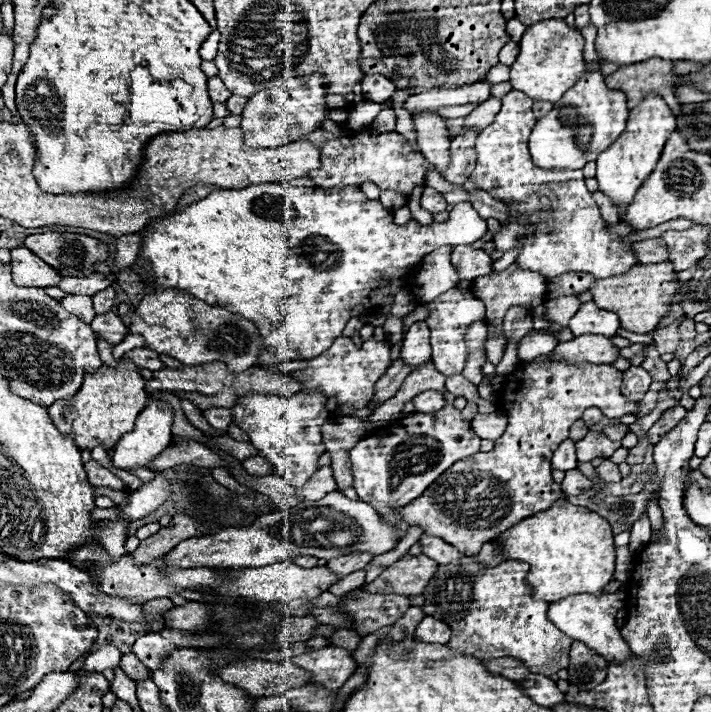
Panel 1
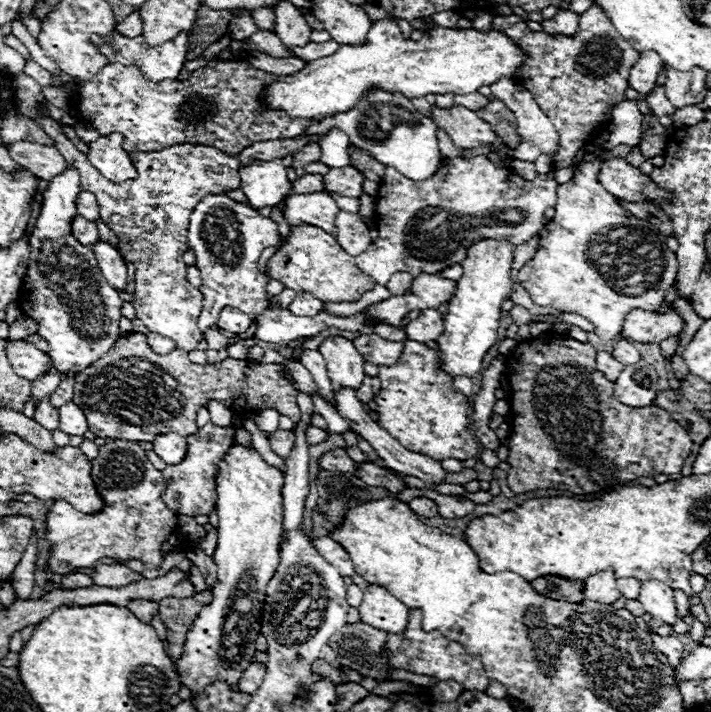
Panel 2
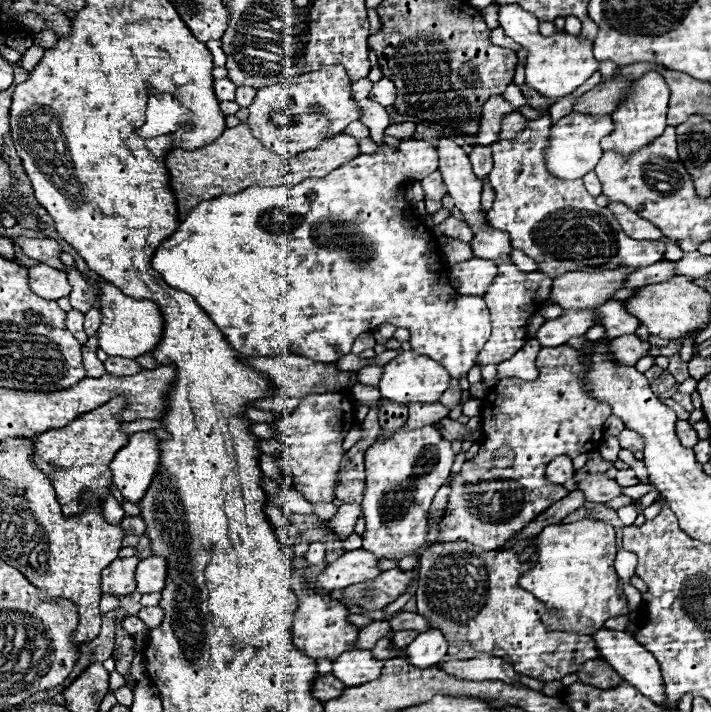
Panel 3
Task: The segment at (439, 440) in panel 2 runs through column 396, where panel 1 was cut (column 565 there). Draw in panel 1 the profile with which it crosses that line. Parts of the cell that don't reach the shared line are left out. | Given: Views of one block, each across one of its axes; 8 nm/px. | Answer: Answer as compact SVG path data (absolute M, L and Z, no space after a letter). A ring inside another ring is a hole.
M538 356L536 360L524 360L524 364L518 364L516 370L506 376L502 386L502 410L508 416L508 426L504 434L496 440L494 448L490 452L476 452L476 456L458 460L452 468L448 468L448 472L440 476L440 480L430 484L418 500L402 508L400 514L412 526L418 524L422 532L442 538L466 556L474 556L486 542L494 540L500 532L512 528L512 524L518 524L520 520L550 508L556 500L564 498L560 486L550 486L550 458L552 452L564 442L564 438L568 438L570 426L582 418L582 412L590 406L596 406L606 418L638 414L640 404L628 402L620 392L622 372L614 366L608 366L608 370L610 372L606 372L604 364L568 364L548 360L548 356Z

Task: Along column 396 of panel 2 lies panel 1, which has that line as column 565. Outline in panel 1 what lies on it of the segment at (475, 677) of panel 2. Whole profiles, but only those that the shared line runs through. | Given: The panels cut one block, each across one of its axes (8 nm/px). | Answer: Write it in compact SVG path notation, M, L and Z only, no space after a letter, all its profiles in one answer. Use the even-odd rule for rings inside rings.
M464 556L464 560L456 564L440 564L428 586L424 588L424 614L436 616L436 620L444 620L452 628L452 638L448 646L456 654L472 654L476 658L516 658L530 672L552 676L568 666L568 652L572 646L572 638L564 636L550 620L548 620L548 602L534 600L528 584L524 582L528 574L528 564L518 560L506 560L498 566L484 568L474 556Z

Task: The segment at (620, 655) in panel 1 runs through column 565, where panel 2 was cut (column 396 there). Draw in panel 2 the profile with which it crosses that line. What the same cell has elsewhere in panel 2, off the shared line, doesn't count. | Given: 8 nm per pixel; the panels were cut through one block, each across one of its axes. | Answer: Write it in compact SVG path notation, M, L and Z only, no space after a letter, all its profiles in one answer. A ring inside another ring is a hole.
M378 584L362 588L362 594L362 604L358 606L360 620L378 630L402 634L402 630L408 624L410 610L396 596L392 596L386 588Z

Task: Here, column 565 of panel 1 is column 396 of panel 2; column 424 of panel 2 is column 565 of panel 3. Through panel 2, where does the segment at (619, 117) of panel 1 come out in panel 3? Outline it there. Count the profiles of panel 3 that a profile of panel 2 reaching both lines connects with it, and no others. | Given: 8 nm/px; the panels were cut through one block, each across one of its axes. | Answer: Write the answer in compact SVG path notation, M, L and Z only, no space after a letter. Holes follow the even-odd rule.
M570 112L566 118L560 118L552 128L550 128L550 146L546 148L546 160L548 160L548 170L562 178L562 180L578 180L584 174L592 172L602 156L600 140L608 136L614 130L614 124L610 116L602 116L600 120L592 116L582 116Z

